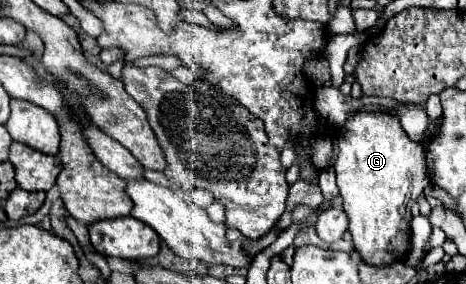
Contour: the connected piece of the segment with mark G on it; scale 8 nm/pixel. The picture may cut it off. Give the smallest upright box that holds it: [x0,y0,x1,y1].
[333,110,429,266]

